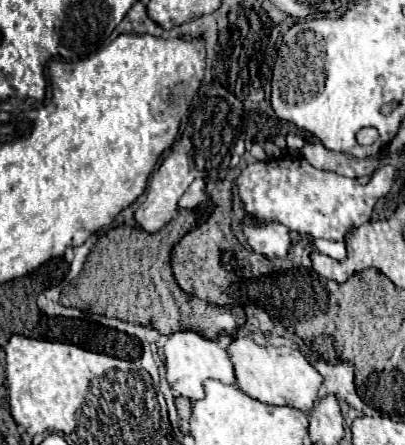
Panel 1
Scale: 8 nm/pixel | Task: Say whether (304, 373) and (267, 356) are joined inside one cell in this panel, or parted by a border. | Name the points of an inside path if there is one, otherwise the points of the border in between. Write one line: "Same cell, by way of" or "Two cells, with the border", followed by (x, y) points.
Same cell, by way of (284, 364)

